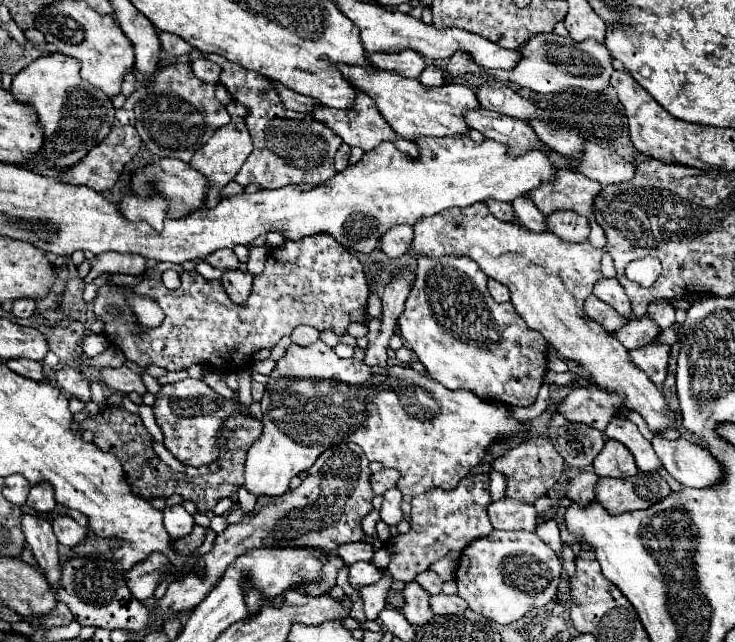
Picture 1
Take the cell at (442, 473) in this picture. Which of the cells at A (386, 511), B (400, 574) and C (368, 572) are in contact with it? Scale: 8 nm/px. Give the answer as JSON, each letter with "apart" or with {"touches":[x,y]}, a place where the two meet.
{"A":{"touches":[400,491]},"B":{"touches":[442,488]},"C":"apart"}

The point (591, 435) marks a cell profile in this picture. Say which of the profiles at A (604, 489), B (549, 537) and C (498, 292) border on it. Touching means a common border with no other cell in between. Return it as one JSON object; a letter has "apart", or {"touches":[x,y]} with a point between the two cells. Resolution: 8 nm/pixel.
{"A":"apart","B":"apart","C":"apart"}

